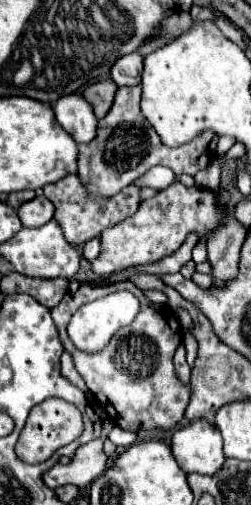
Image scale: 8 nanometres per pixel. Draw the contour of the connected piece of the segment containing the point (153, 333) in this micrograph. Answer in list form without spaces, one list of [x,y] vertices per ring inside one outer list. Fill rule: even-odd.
[[[122,281],[122,283],[110,285],[110,287],[90,287],[90,285],[82,283],[78,291],[66,293],[64,299],[60,301],[60,305],[56,305],[52,309],[52,319],[58,327],[64,349],[68,353],[72,353],[76,369],[82,375],[82,379],[86,381],[86,387],[92,389],[92,393],[96,395],[100,405],[106,409],[106,413],[114,425],[136,433],[138,429],[144,429],[144,431],[156,429],[156,427],[172,429],[176,423],[182,421],[188,401],[190,401],[190,385],[182,383],[178,379],[178,375],[174,373],[172,355],[174,355],[174,349],[182,341],[182,327],[180,327],[176,313],[168,305],[160,305],[160,307],[152,305],[144,297],[144,293],[138,287],[134,287],[134,283],[130,283],[130,281]],[[112,289],[114,291],[126,289],[138,297],[140,311],[138,311],[134,323],[120,329],[100,353],[78,351],[66,333],[70,317],[74,315],[74,311],[78,311],[80,305],[94,301],[98,297],[104,297],[104,291],[112,291]],[[136,393],[138,393],[138,411],[130,411],[128,405],[136,405],[134,403]]]

